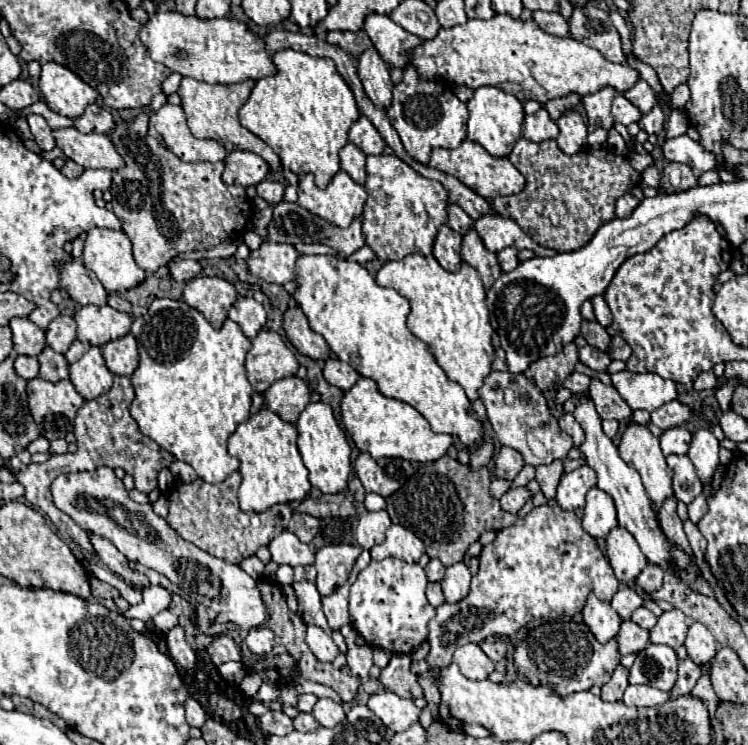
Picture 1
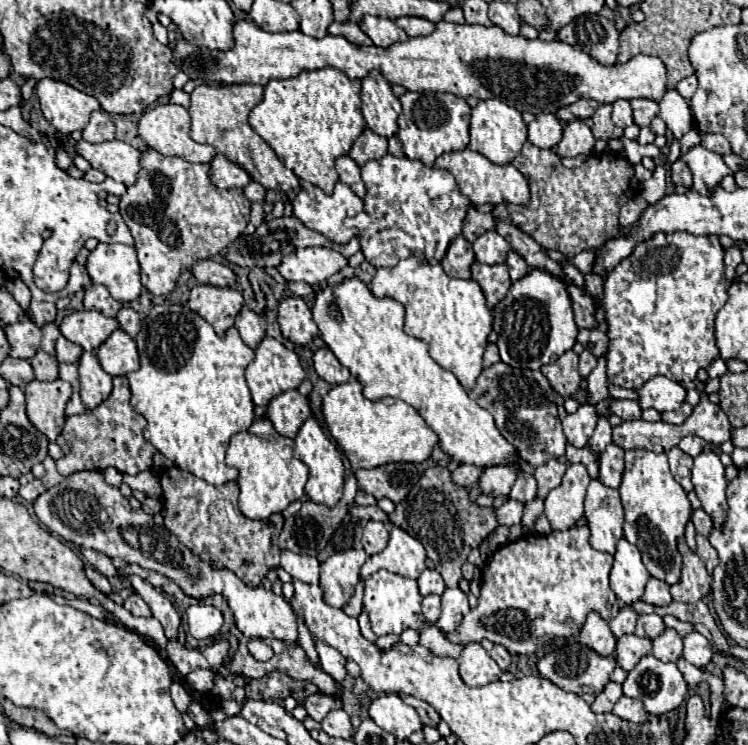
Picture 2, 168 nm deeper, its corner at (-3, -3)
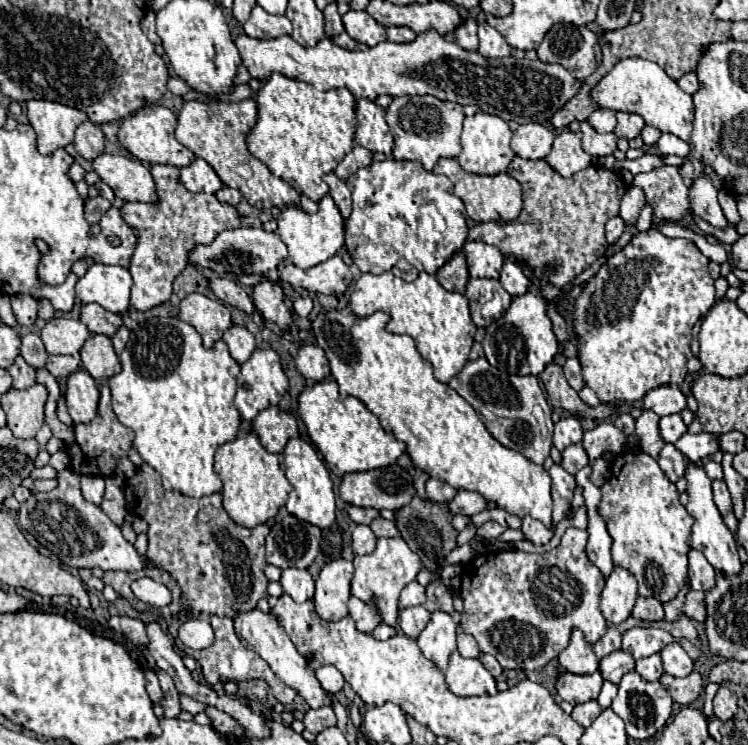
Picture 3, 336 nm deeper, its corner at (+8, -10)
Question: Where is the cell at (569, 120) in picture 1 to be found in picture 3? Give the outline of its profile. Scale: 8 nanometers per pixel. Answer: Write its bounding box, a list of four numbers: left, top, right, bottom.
[546,130,594,176]

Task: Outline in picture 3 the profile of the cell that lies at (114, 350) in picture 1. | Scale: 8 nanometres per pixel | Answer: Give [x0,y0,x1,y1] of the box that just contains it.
[80,334,122,382]

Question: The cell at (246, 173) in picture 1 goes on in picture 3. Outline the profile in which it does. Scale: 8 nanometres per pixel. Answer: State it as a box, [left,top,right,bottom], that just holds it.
[180,158,224,194]

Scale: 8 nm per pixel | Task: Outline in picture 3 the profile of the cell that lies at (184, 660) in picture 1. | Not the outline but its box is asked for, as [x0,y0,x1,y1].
[158,670,182,718]

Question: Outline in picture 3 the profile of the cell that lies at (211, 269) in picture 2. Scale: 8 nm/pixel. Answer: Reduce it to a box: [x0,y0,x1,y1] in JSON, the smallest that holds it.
[208,278,256,314]

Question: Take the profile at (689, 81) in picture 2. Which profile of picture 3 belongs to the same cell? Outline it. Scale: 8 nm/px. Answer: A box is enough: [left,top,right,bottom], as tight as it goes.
[678,72,698,94]

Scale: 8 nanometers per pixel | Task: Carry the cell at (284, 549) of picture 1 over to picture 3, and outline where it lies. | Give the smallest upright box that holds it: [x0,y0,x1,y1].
[280,568,314,602]

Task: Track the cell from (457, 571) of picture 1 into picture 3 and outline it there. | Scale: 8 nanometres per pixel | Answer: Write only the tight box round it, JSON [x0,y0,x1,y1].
[418,612,456,668]

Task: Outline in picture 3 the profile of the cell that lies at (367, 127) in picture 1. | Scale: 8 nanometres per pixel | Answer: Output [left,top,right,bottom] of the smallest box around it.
[334,146,372,180]

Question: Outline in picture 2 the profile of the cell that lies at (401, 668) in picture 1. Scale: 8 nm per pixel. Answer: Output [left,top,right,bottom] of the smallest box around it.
[399,693,441,727]

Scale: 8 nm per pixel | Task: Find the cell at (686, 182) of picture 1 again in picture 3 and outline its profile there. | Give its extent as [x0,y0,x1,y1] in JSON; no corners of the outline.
[632,166,688,220]

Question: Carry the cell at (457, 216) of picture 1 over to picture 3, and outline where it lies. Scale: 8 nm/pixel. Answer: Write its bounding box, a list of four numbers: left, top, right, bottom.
[468,156,628,292]

